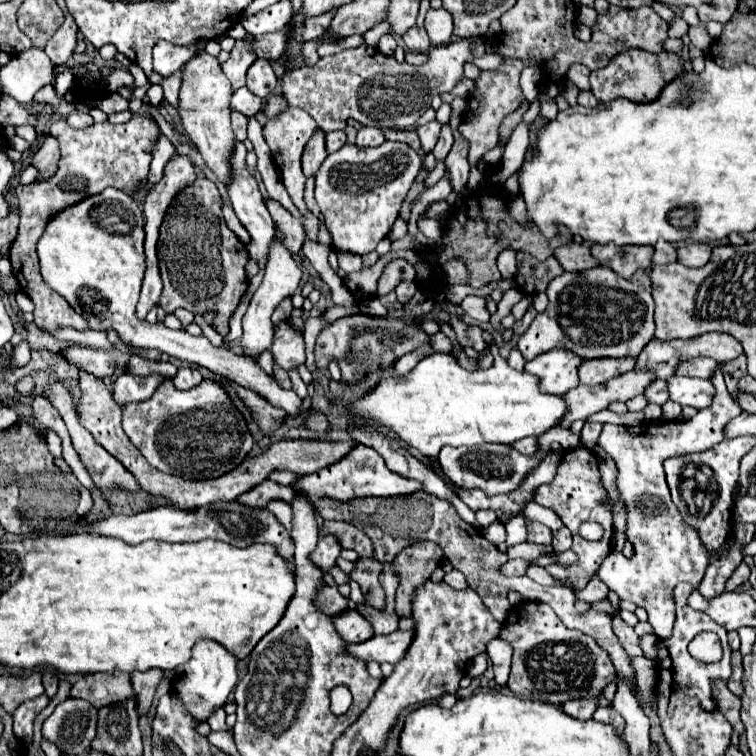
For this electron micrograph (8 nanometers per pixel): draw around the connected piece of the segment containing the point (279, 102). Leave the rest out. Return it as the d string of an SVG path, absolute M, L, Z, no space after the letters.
M272 94L270 98L268 98L268 104L266 104L266 110L264 110L264 114L268 116L268 118L274 118L278 112L282 112L282 110L286 110L286 100L282 98L282 94L278 96L278 94Z

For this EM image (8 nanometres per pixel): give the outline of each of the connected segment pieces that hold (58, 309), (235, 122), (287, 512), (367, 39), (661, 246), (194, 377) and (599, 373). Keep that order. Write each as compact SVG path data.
M134 114L130 122L126 124L92 124L88 128L76 130L66 124L66 118L56 120L50 126L50 136L54 136L60 144L60 168L58 172L46 180L46 182L32 182L28 186L16 186L16 196L20 202L20 228L18 236L10 248L10 262L12 262L12 272L22 288L32 302L34 302L34 322L38 328L44 332L54 332L60 326L72 326L76 330L86 330L86 324L78 314L74 314L72 306L58 294L54 292L42 278L40 274L40 264L38 264L38 254L36 254L36 244L50 222L54 214L60 214L62 210L82 202L88 196L100 194L104 188L116 188L122 190L130 196L134 196L140 190L140 184L146 180L148 170L150 170L150 160L152 160L152 150L158 140L160 128L158 124L144 114Z
M232 112L232 128L234 128L234 134L236 134L236 140L246 140L246 124L248 124L248 118L240 112Z
M270 500L268 504L268 510L290 530L290 522L292 522L292 508L288 502L284 500Z
M386 22L374 26L363 35L364 43L367 46L376 47L380 40L380 37L384 34L389 33L390 28L390 25Z
M660 240L654 248L656 248L656 252L652 256L652 264L670 264L670 262L676 262L676 248L674 248L674 244Z
M188 368L178 370L178 376L172 380L174 388L178 388L178 390L190 390L190 388L198 386L200 382L202 382L202 374L198 370L188 370Z
M624 356L624 358L596 358L596 360L586 360L580 370L580 384L602 384L616 374L634 370L636 358L634 356Z

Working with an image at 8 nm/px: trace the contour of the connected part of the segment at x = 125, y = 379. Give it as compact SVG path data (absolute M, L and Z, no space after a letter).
M122 374L118 376L112 394L114 400L122 406L126 402L140 402L150 398L150 394L154 394L156 386L162 384L166 378L162 378L160 374L150 374L150 376L134 376L134 374Z

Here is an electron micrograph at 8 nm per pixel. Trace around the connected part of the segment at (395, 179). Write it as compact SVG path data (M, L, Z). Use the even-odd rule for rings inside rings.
M384 142L370 150L344 144L338 152L328 154L315 175L314 198L326 218L334 248L360 256L374 252L376 244L388 236L398 218L402 200L416 180L420 166L422 158L418 152L402 142Z

